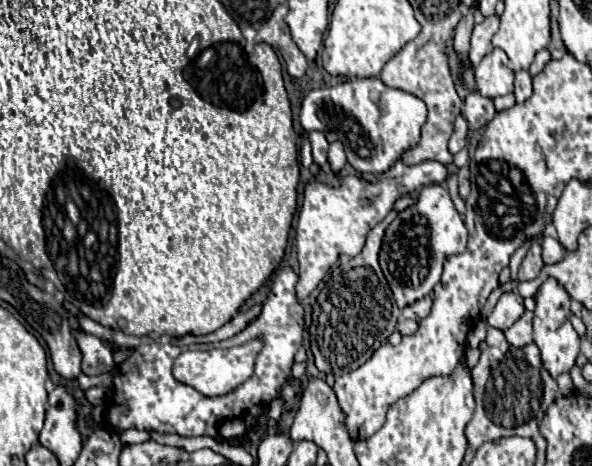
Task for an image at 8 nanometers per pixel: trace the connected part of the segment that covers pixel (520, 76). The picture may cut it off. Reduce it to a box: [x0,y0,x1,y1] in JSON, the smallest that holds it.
[515,70,531,102]

